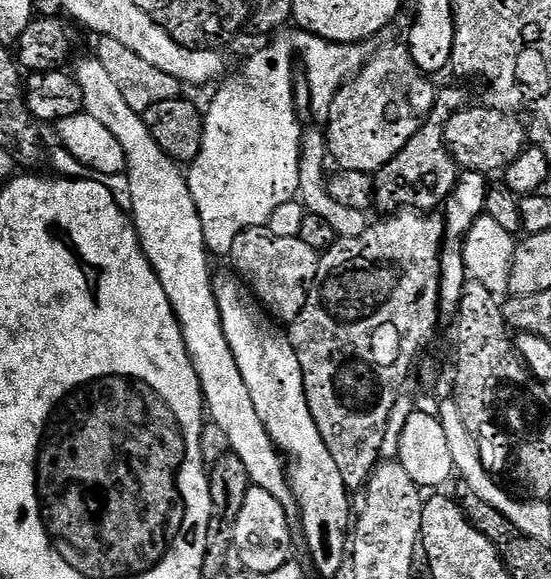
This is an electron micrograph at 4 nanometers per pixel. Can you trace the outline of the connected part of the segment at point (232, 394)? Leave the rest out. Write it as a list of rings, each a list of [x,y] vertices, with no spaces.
[[[89,57],[78,60],[74,78],[84,98],[83,110],[94,117],[94,121],[106,125],[106,129],[118,137],[118,145],[122,145],[124,150],[126,174],[133,198],[130,218],[136,225],[140,248],[150,261],[172,311],[180,322],[184,344],[204,394],[207,418],[226,432],[226,438],[230,440],[228,450],[246,467],[249,484],[266,489],[266,493],[270,493],[270,497],[282,505],[289,520],[299,520],[300,508],[288,487],[278,452],[254,409],[254,401],[250,401],[242,373],[238,373],[238,361],[234,361],[234,353],[230,353],[230,341],[226,341],[226,333],[222,329],[218,301],[214,301],[213,272],[208,271],[210,252],[204,245],[202,223],[194,199],[190,197],[185,172],[176,160],[160,148],[158,141],[150,137],[150,129],[146,129],[143,114],[126,105],[126,97],[122,97],[122,91],[118,85],[114,85],[114,79],[110,73],[106,73],[106,67],[100,59]]]

